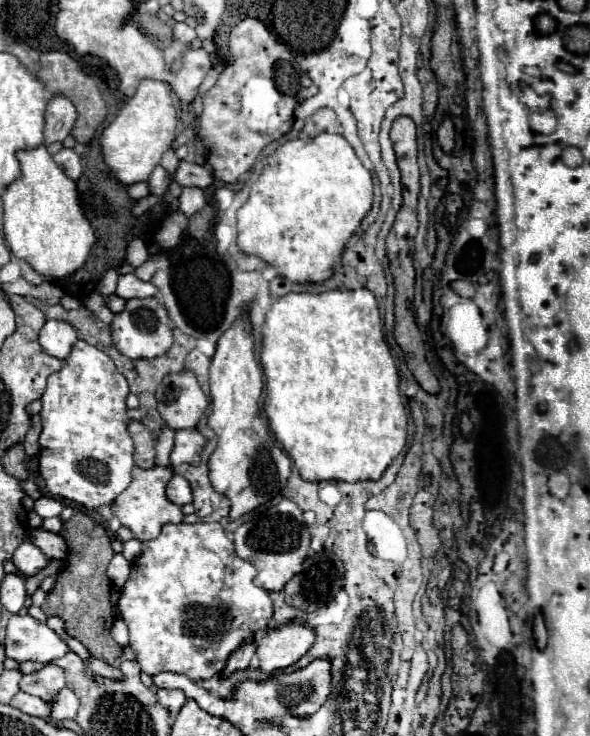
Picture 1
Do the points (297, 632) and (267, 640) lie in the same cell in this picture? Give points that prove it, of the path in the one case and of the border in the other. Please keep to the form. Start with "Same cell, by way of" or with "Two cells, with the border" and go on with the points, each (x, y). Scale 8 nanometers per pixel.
Same cell, by way of (282, 636)

